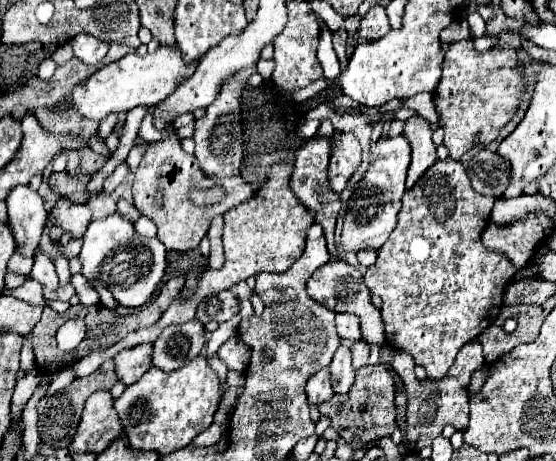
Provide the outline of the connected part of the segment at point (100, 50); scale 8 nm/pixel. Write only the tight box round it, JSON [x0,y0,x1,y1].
[70,34,108,66]

